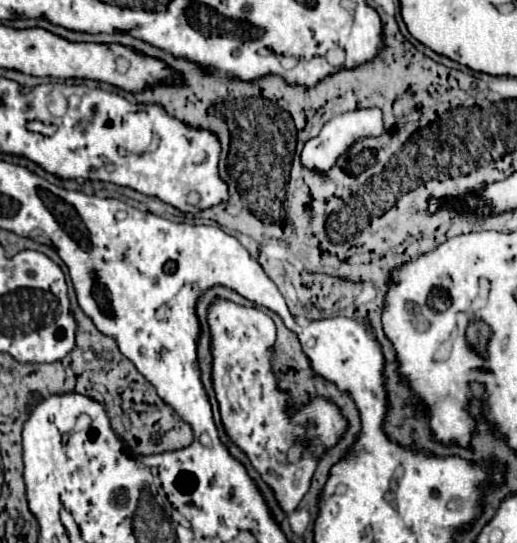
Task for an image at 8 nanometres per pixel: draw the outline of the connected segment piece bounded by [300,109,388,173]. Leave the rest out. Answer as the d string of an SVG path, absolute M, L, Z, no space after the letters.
M360 109L360 111L352 111L348 115L336 115L332 117L326 125L323 126L320 135L312 137L300 153L300 161L306 169L314 169L314 171L328 171L334 167L334 163L338 161L338 157L342 153L348 151L350 145L354 145L356 141L360 141L362 137L378 137L384 135L388 129L382 121L382 111L380 109Z

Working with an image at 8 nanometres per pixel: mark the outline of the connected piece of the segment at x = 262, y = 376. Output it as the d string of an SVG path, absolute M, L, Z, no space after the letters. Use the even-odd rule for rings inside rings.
M222 297L210 303L206 315L212 335L212 389L220 405L226 435L248 455L252 467L260 473L262 481L272 489L280 509L288 515L310 489L318 457L324 449L336 445L346 421L340 409L326 399L312 399L310 405L290 415L286 413L288 395L276 389L276 377L270 365L276 327L268 315L256 307L244 307ZM308 421L312 421L312 427L308 427ZM296 441L302 443L302 459L296 465L286 463L286 449Z

